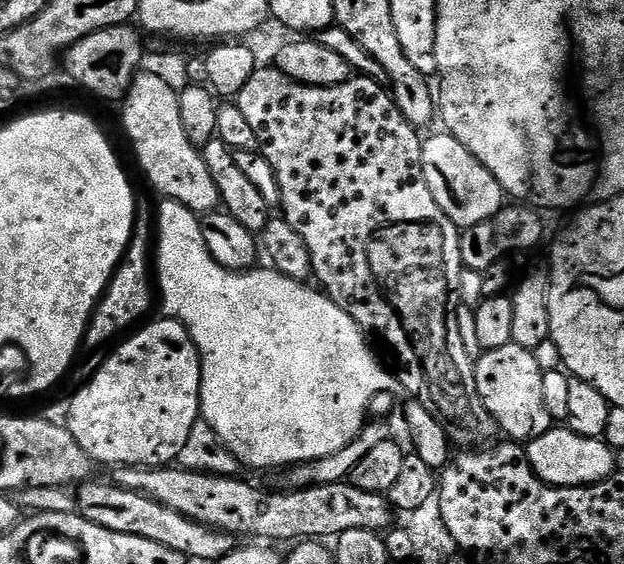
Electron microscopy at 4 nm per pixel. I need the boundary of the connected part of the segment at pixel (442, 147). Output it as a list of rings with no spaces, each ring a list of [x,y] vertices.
[[[445,130],[435,136],[426,136],[422,142],[422,169],[424,182],[432,190],[432,198],[448,214],[448,218],[460,230],[465,230],[492,218],[504,206],[504,193],[500,182],[477,160],[457,138]]]

